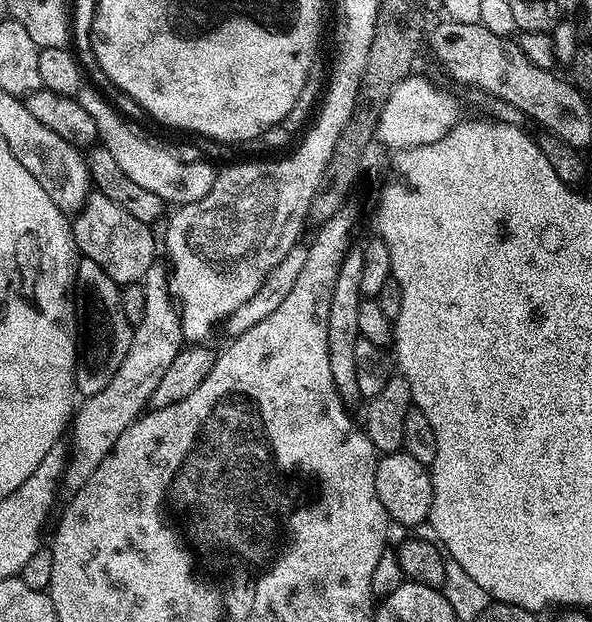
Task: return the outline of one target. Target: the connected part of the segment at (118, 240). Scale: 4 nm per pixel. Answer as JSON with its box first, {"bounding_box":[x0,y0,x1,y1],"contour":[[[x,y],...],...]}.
{"bounding_box":[72,194,159,285],"contour":[[[90,194],[85,200],[85,206],[72,220],[72,225],[73,240],[77,243],[78,252],[84,258],[95,261],[95,265],[99,265],[99,269],[103,269],[103,273],[107,273],[107,277],[119,285],[141,283],[147,269],[151,269],[158,258],[159,243],[153,240],[154,228],[143,221],[135,221],[131,213],[119,209],[115,201],[107,201],[107,197],[102,195]]]}

